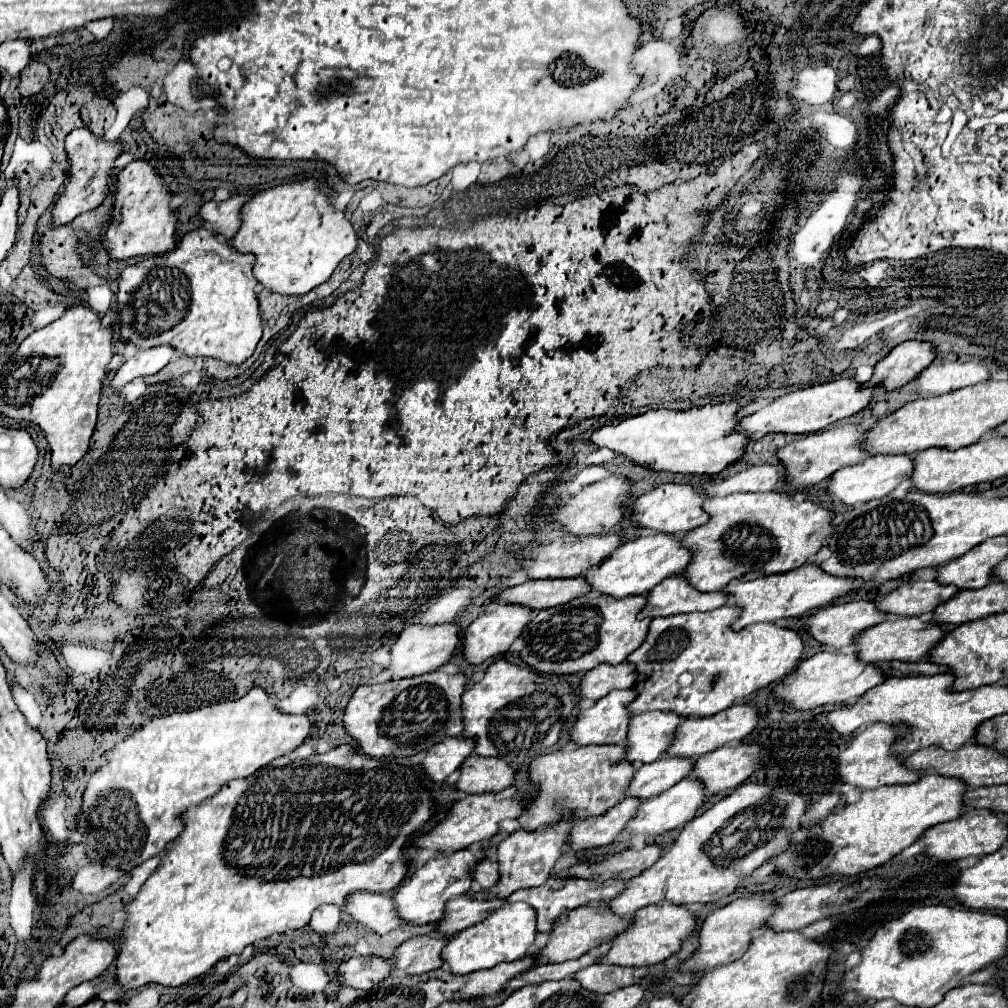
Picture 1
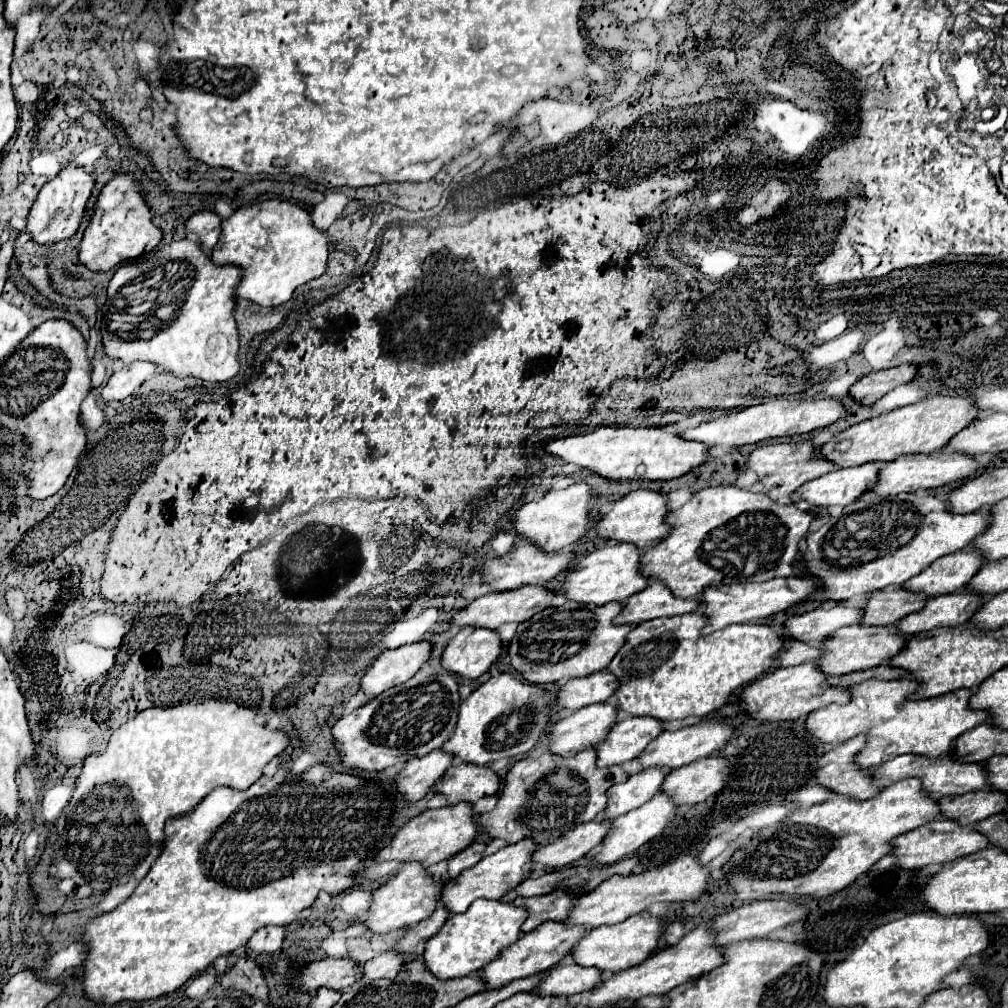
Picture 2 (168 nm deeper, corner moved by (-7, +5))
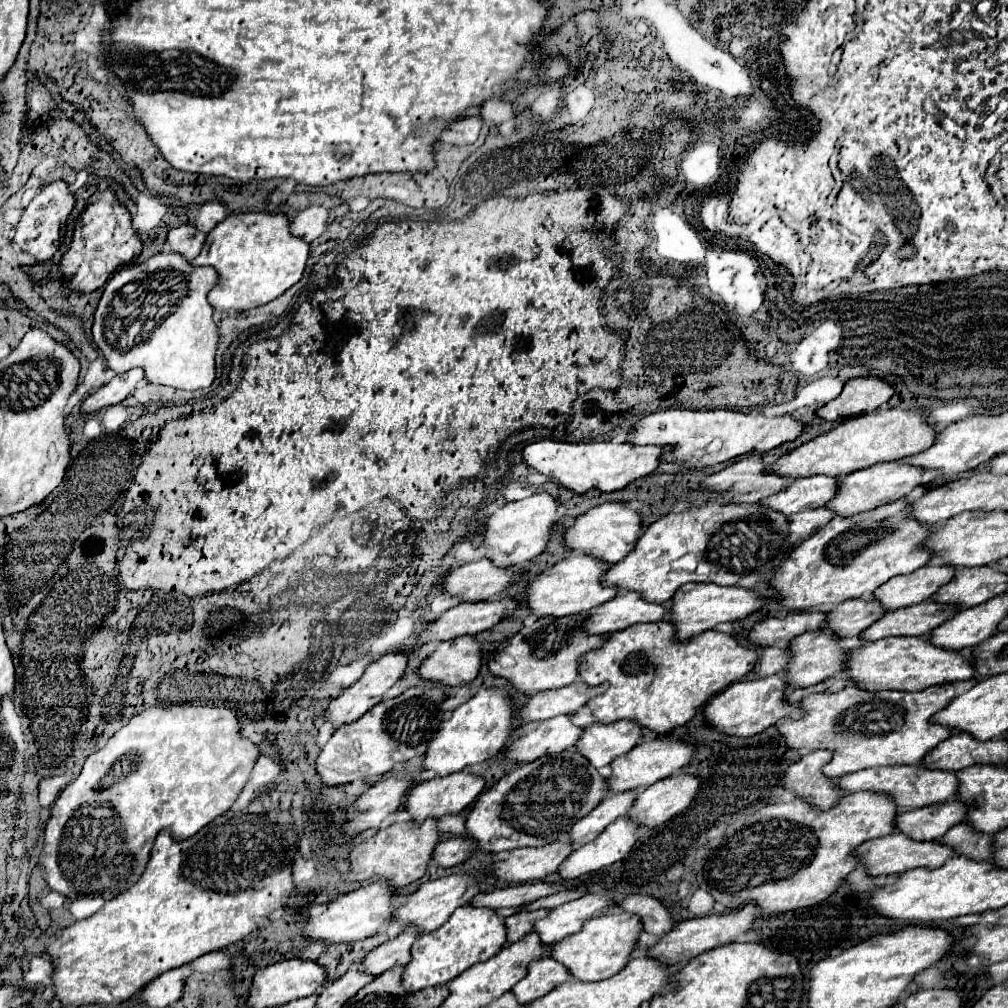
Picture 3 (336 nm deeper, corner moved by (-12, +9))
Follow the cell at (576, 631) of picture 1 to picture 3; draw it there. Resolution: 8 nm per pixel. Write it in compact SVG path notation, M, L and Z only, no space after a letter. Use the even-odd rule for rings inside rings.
M567 615L565 619L537 619L531 627L523 627L519 633L515 633L505 643L501 653L489 661L491 673L511 679L511 683L527 695L575 683L579 679L581 659L607 641L605 635L589 635L585 631L585 621L587 615Z

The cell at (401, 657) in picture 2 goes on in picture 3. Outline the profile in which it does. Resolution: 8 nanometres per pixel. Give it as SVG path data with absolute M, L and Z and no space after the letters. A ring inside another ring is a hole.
M387 653L387 655L383 655L381 659L373 661L373 663L365 669L363 677L361 677L357 683L353 683L353 685L351 685L349 689L345 689L337 699L331 701L325 717L331 719L335 725L345 725L345 723L351 723L353 719L359 719L359 717L365 715L373 705L377 705L377 703L381 701L381 697L403 677L405 669L407 669L407 655L405 655L405 653Z

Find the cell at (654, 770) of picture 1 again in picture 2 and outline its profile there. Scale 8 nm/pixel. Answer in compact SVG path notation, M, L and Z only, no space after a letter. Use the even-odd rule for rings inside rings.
M640 771L630 775L628 781L612 785L608 789L608 805L604 809L604 821L614 821L616 817L644 805L660 791L666 771Z

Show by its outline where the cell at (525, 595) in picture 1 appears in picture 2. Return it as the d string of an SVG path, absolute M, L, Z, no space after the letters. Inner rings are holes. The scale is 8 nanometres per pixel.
M518 587L516 591L504 591L500 595L496 593L488 593L482 595L478 599L474 599L472 603L468 603L464 609L456 611L450 617L450 625L454 627L484 627L484 629L496 629L502 623L508 621L528 621L534 613L550 607L550 603L556 599L556 593L550 593L544 587Z

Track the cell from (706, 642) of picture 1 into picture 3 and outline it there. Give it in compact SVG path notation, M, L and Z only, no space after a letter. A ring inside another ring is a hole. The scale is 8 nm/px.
M657 621L657 623L639 623L637 627L627 627L625 631L617 631L609 635L603 647L587 653L581 665L581 679L587 685L599 685L609 681L609 689L595 699L589 701L589 707L599 723L613 723L619 719L635 719L639 725L653 729L655 733L663 735L677 725L685 725L691 721L709 699L715 697L721 689L729 687L731 683L743 679L747 673L753 671L759 655L755 645L743 645L737 637L721 633L721 631L705 631L703 635L677 641L675 627L671 621Z

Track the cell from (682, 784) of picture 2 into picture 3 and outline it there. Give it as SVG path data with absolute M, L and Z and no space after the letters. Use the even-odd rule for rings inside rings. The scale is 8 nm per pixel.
M689 773L661 779L661 783L653 783L653 787L639 793L629 815L645 827L661 825L689 807L693 795L697 795L699 783L701 781Z

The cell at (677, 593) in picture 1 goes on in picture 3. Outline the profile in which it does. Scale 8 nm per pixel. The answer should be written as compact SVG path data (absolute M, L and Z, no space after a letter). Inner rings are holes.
M621 591L617 599L611 599L589 613L585 629L593 635L611 635L635 623L661 621L669 611L669 605L649 603L647 599L641 599L637 591Z

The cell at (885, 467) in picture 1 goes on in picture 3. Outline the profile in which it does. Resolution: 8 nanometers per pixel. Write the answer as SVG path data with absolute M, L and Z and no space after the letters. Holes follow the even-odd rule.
M811 475L805 479L795 479L785 491L763 499L761 505L773 507L785 515L805 511L809 507L823 507L833 499L833 481L837 483L841 477L825 477L825 475Z

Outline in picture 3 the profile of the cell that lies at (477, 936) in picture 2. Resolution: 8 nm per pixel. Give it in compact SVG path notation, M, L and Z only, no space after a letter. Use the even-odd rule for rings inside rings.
M473 905L459 907L445 925L441 925L437 931L431 931L429 935L421 935L413 943L411 947L413 959L405 967L403 985L407 987L407 991L419 991L425 987L449 983L471 965L493 957L503 945L505 945L505 919L501 919L495 913L495 909Z

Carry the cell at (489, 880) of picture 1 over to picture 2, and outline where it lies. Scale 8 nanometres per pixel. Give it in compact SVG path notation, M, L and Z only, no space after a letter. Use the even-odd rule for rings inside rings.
M472 841L466 849L462 849L460 853L456 853L454 857L450 857L448 861L448 875L454 879L460 871L464 871L466 867L472 867L476 865L480 859L482 859L482 851L484 851L484 843L478 843L478 841Z

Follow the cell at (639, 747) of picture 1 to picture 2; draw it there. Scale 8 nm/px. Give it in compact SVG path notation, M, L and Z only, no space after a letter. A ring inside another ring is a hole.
M628 717L618 721L606 735L604 741L596 745L596 765L612 767L624 761L636 759L644 747L662 733L658 719L648 717Z

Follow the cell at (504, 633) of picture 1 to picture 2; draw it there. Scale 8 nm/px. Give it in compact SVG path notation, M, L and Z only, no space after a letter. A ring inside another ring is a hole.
M460 629L442 653L442 667L464 679L484 675L502 651L500 637L492 629Z

